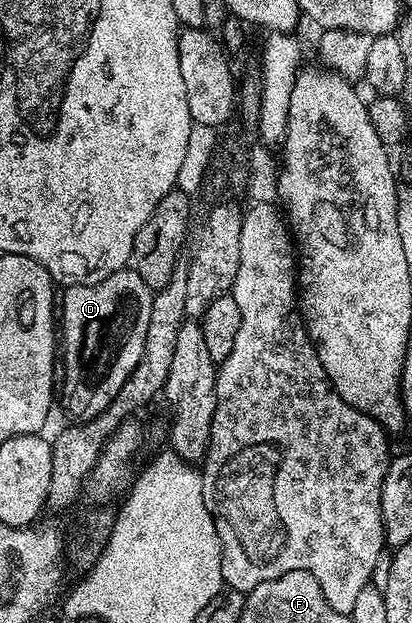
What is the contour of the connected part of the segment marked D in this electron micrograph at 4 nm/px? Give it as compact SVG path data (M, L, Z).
M132 269L112 271L98 283L75 283L64 290L65 296L59 299L59 331L63 336L63 355L65 351L65 380L59 383L59 407L70 415L70 420L86 423L91 421L91 417L99 417L99 413L115 401L119 389L123 389L123 381L127 381L135 365L139 365L139 357L143 357L143 345L147 341L153 292L143 277Z

